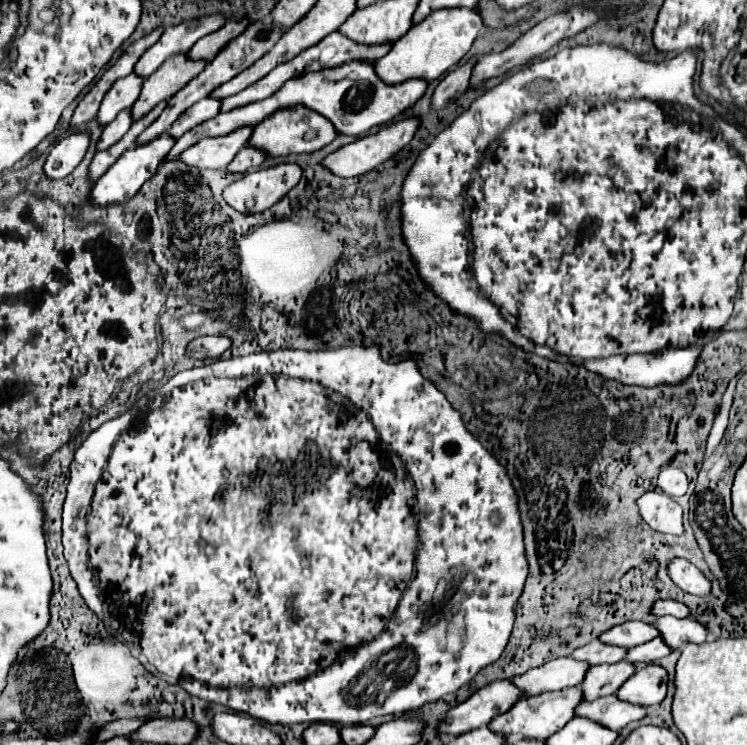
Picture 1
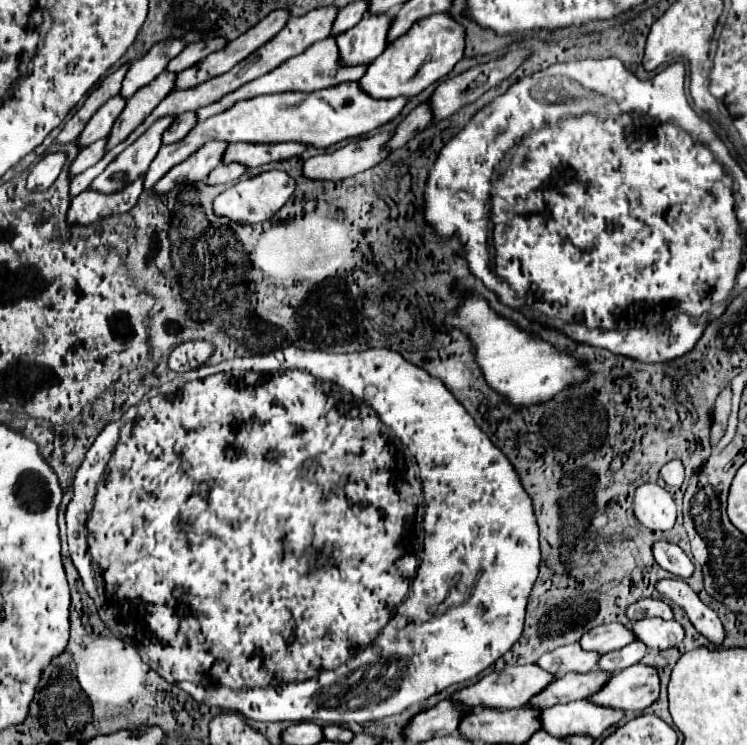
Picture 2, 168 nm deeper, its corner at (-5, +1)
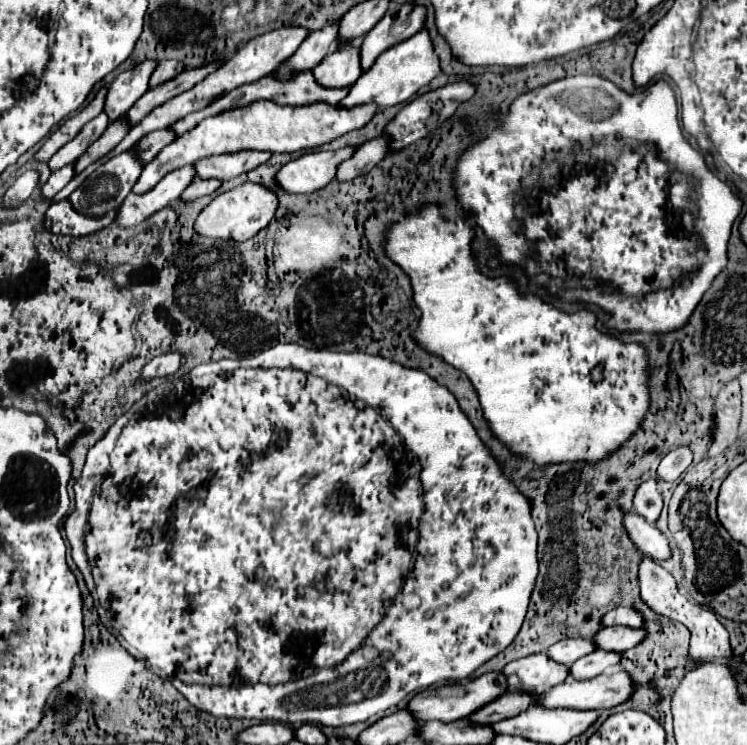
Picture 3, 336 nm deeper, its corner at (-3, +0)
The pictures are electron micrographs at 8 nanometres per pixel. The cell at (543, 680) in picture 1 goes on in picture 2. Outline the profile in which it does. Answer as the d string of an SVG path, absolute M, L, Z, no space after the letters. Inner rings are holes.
M529 664L529 666L507 666L505 670L487 674L477 684L473 684L469 688L463 688L461 692L455 692L451 696L451 700L457 702L457 704L469 704L473 708L477 708L477 706L497 708L497 710L517 708L517 706L527 704L529 698L533 698L539 692L543 692L551 682L555 682L555 678L557 678L555 674L549 674L547 670L543 670L543 668L535 666L535 664Z

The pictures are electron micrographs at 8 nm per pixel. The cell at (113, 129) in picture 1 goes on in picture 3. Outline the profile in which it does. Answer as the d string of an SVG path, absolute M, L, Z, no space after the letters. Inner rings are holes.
M73 165L63 167L61 171L51 173L51 177L47 179L47 183L41 187L41 197L47 199L47 201L51 201L53 195L59 193L59 191L61 191L61 189L71 181L71 179L73 179Z

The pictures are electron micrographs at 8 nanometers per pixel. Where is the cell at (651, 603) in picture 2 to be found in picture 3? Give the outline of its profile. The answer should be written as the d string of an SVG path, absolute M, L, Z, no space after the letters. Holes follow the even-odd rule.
M615 607L607 615L601 617L601 625L623 625L623 627L639 627L643 623L641 613L631 607Z

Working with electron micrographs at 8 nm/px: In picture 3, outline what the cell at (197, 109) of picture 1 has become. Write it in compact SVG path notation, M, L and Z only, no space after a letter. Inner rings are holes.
M161 129L161 131L153 131L153 133L145 135L133 149L135 149L139 161L145 165L145 163L149 163L163 147L167 147L173 139L175 139L175 135L173 135L171 129Z

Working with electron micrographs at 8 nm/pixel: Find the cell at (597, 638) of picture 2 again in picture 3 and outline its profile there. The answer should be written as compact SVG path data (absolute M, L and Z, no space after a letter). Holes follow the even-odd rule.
M563 639L563 641L557 641L555 645L551 645L545 655L557 663L563 663L563 665L569 665L569 663L575 663L581 655L587 655L587 653L593 653L593 643L591 639Z

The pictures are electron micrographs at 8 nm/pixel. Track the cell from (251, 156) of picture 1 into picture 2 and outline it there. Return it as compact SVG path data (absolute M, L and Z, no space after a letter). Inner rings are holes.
M239 162L221 164L221 166L217 166L217 168L209 174L207 182L209 182L209 184L229 184L229 182L239 180L239 176L243 176L245 172L247 172L247 166L241 166Z

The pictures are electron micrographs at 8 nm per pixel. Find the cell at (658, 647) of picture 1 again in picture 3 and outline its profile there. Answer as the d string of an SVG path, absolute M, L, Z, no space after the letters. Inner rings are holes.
M593 651L589 655L583 655L569 667L569 675L573 679L591 679L593 675L599 675L607 667L615 667L619 659L619 653L607 653L607 651Z

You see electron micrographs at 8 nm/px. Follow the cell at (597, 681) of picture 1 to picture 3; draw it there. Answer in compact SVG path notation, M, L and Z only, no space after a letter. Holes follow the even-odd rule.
M505 693L505 695L497 697L497 699L493 699L491 703L483 705L475 713L467 715L465 719L471 721L471 723L477 723L477 725L489 725L489 723L501 721L501 719L519 715L529 705L533 705L533 699L537 699L537 697L533 697L533 695L509 695L509 693Z

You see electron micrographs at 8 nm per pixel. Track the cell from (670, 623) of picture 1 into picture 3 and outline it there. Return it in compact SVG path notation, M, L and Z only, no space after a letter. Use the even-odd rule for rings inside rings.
M603 627L593 635L593 643L603 651L625 651L641 641L641 631L629 627Z

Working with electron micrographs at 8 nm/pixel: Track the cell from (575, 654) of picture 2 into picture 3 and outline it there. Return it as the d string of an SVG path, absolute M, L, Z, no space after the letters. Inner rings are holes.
M537 653L507 663L501 673L505 675L509 691L541 695L541 691L563 683L569 677L569 667L553 663L551 659L545 659L543 653Z

